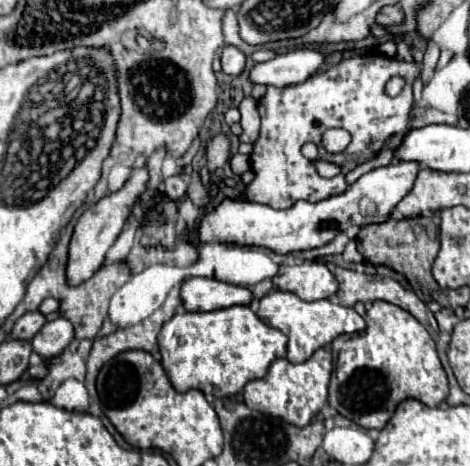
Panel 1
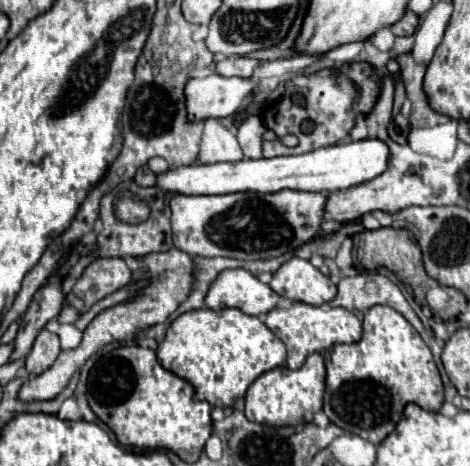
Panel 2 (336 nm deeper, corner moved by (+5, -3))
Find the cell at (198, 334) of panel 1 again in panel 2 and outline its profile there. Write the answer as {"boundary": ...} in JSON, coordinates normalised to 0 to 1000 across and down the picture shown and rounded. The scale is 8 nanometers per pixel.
{"boundary":[[[428,661],[394,670],[360,695],[355,721],[334,747],[334,768],[347,790],[415,828],[419,858],[483,876],[521,850],[547,807],[598,785],[611,747],[547,678],[530,678],[509,661]]]}

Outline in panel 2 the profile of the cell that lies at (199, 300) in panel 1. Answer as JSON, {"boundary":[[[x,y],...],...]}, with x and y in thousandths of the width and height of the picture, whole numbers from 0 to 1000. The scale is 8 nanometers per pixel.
{"boundary":[[[479,579],[449,609],[436,657],[449,665],[509,661],[534,678],[564,678],[594,644],[598,635],[589,627],[551,605],[526,579]]]}

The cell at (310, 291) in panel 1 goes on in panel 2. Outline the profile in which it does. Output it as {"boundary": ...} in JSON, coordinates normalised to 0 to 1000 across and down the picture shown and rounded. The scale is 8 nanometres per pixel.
{"boundary":[[[619,554],[585,588],[572,609],[594,635],[623,648],[683,657],[717,635],[717,614],[696,588],[670,575],[657,558]]]}

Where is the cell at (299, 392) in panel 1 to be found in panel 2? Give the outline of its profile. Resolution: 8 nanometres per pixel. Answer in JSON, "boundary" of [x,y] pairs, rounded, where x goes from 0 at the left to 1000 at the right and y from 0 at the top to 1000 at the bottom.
{"boundary":[[[662,760],[636,794],[594,785],[555,803],[521,845],[521,893],[534,906],[572,914],[611,914],[611,910],[632,914],[640,906],[653,910],[683,880],[687,841],[691,841],[691,781],[683,760]]]}

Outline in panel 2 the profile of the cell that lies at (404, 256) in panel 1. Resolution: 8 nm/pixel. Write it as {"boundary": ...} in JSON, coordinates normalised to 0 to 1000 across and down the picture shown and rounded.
{"boundary":[[[806,489],[806,494],[772,494],[755,506],[755,532],[760,532],[760,554],[777,579],[798,579],[798,575],[823,575],[832,579],[857,609],[870,609],[879,622],[913,622],[930,614],[921,597],[909,592],[896,558],[896,536],[891,524],[874,511],[866,494],[845,494],[845,489]]]}

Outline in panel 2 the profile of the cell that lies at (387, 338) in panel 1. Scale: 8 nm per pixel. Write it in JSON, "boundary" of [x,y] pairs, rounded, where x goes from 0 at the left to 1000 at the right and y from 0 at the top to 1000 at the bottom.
{"boundary":[[[832,657],[785,661],[772,687],[772,725],[751,738],[713,738],[691,785],[696,837],[687,884],[713,914],[798,957],[840,923],[870,863],[913,884],[934,884],[943,867],[943,820],[913,742]]]}

